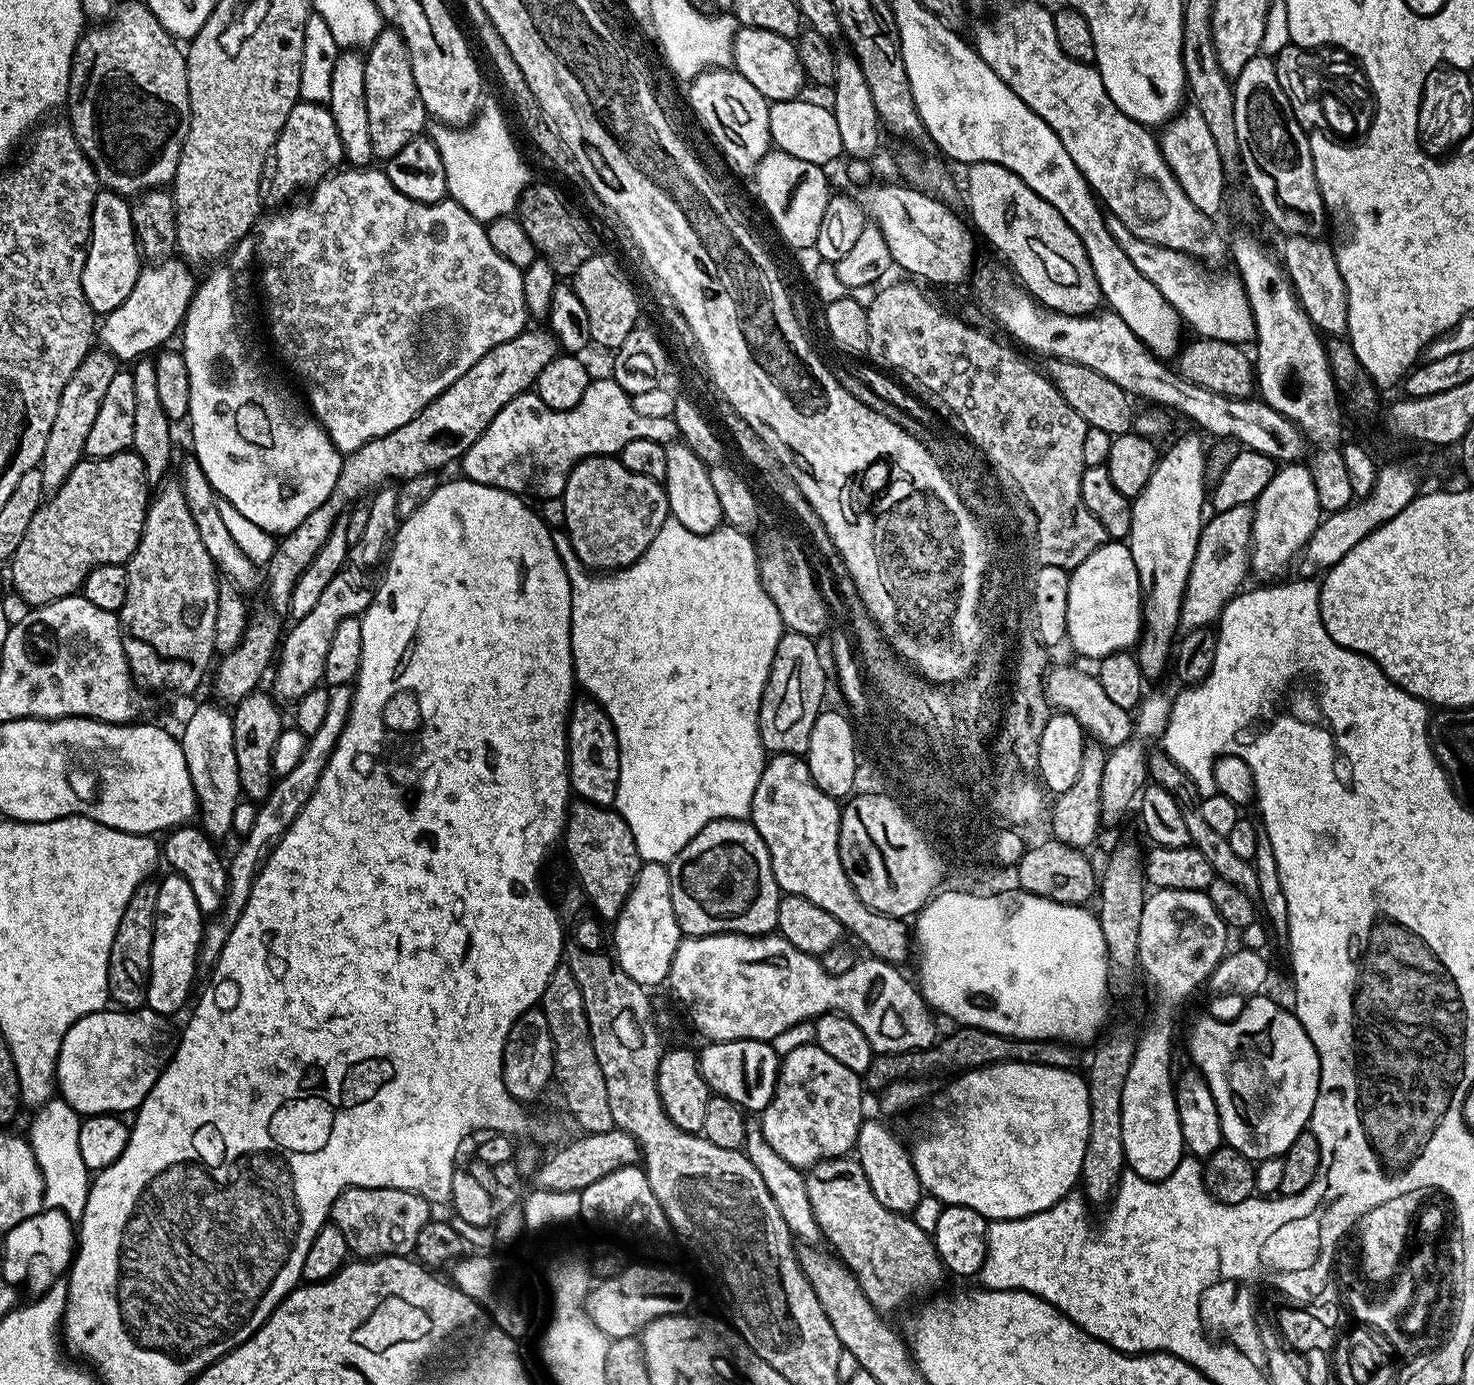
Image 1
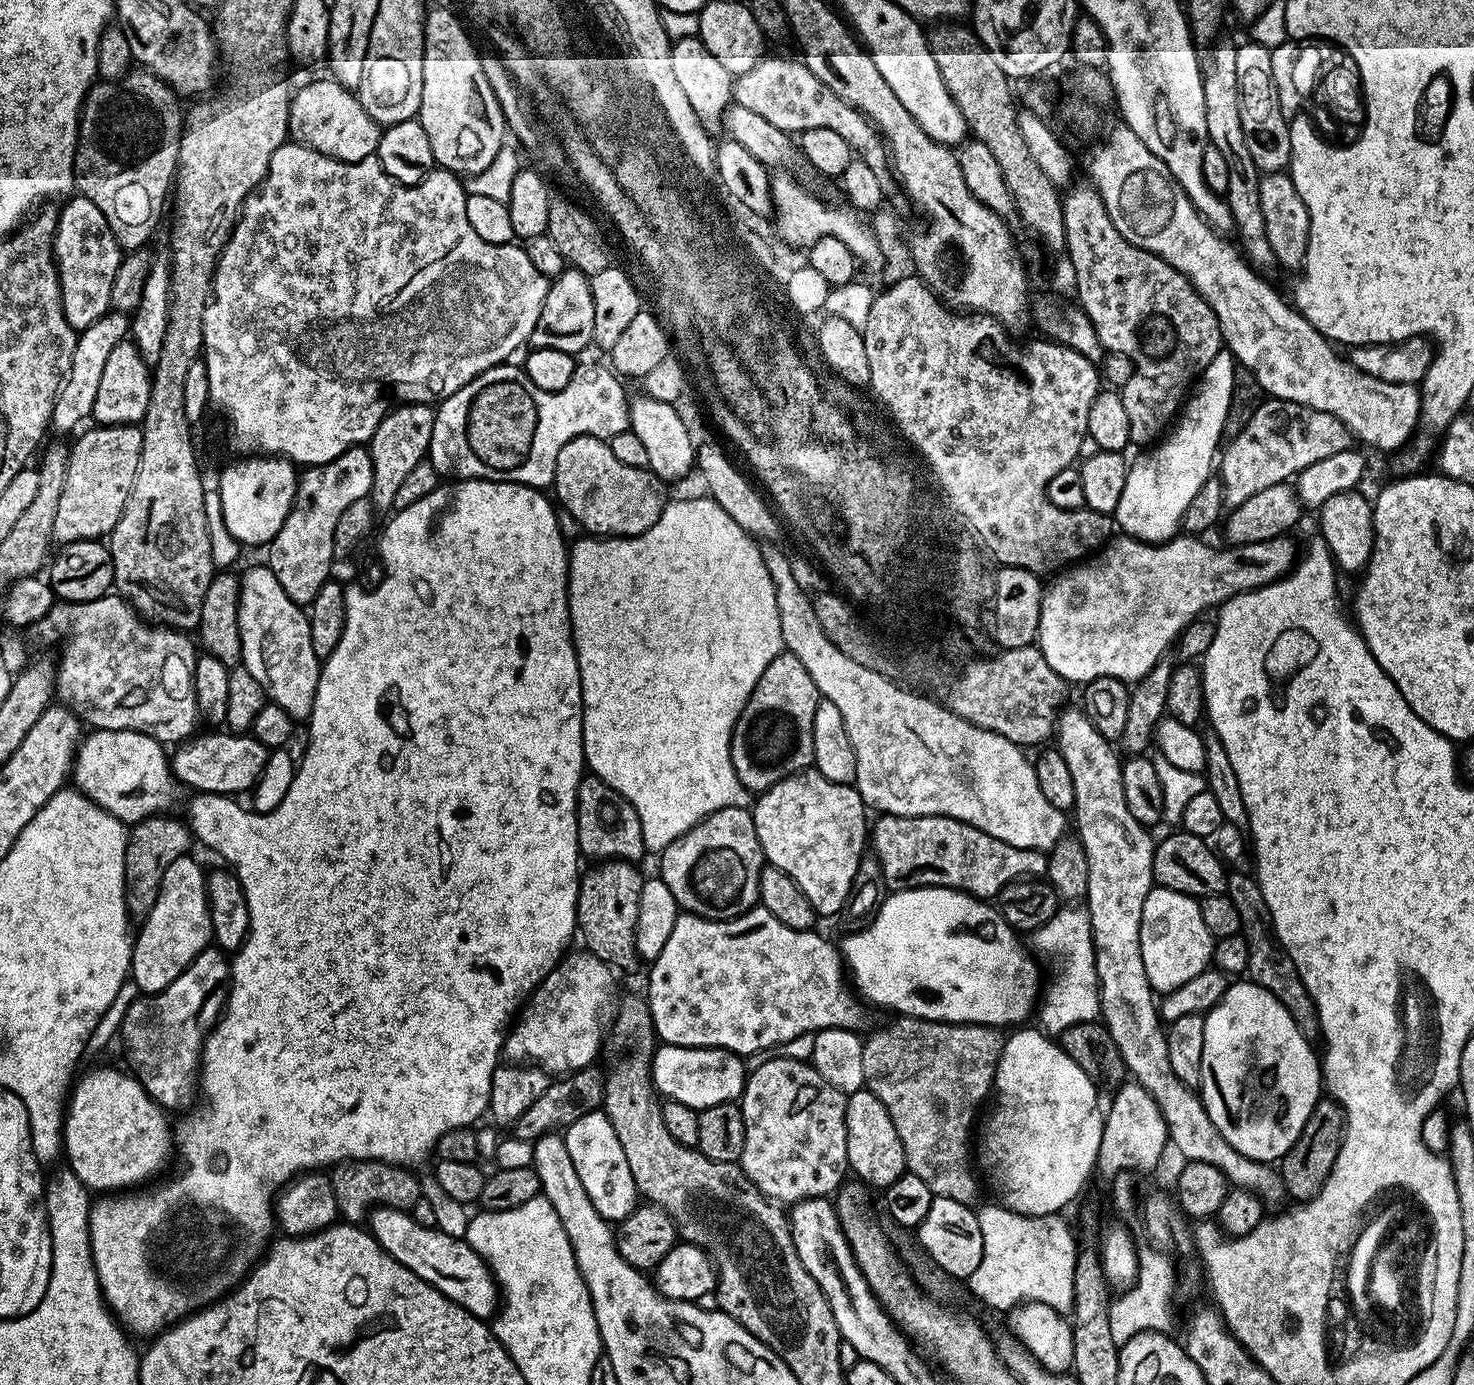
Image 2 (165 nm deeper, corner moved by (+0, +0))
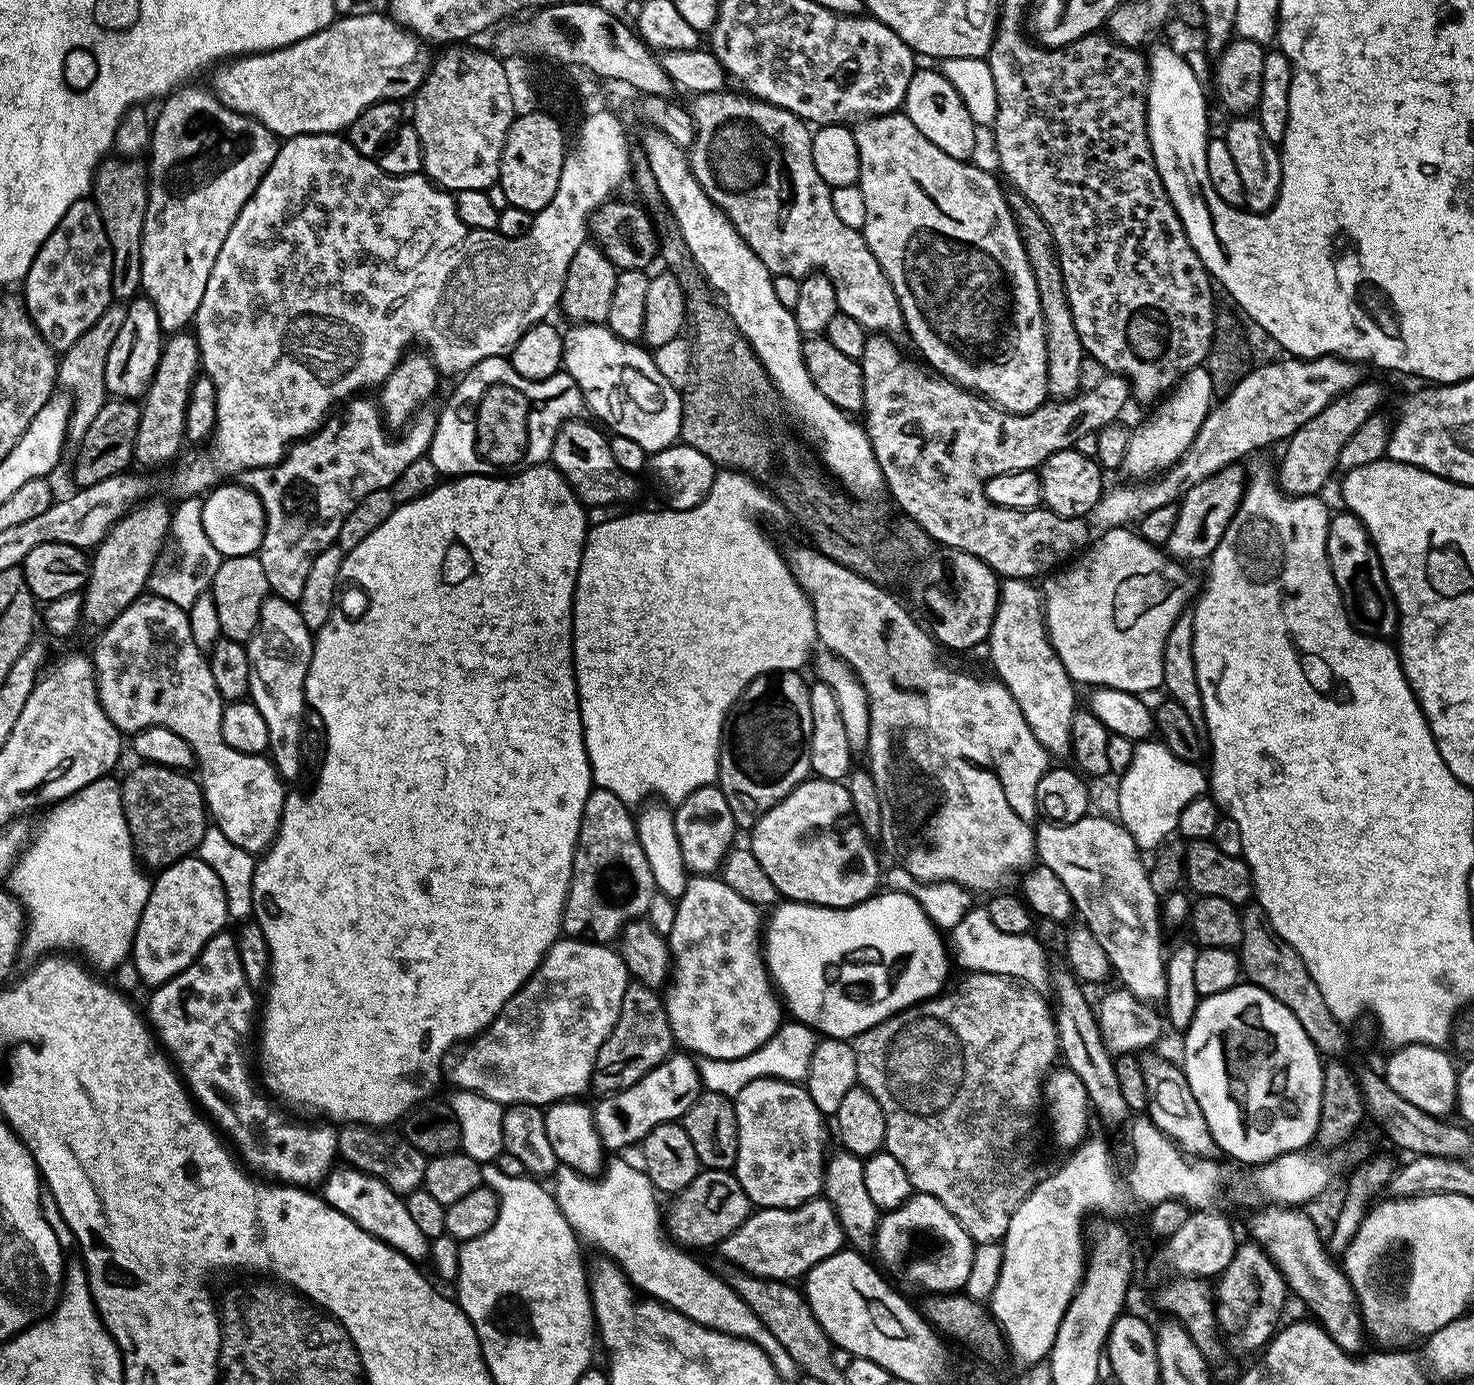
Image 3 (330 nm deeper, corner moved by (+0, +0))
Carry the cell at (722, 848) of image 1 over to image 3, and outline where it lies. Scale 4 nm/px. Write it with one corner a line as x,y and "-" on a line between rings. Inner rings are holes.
707,784
694,790
694,794
675,805
673,824
681,847
682,862
687,871
692,874
719,873
724,857
734,847
732,839
738,835
734,814
730,814
730,806
726,803
720,787
716,784

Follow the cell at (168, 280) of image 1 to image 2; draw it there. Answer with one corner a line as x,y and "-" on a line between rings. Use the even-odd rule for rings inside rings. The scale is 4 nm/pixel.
109,311
107,316
98,318
89,328
83,329
77,335
74,362
60,385
60,393
56,395
52,407
53,429
57,428
60,432
68,432
76,427
79,429
81,427
79,424
91,417
94,398
98,394
98,386
102,379
102,366
106,366
106,358
110,358
110,350
114,350
114,346
118,346
129,332
129,317
122,312

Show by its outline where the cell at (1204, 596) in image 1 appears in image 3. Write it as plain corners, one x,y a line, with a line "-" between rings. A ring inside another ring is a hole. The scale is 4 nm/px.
1361,382
1352,387
1351,392
1344,392
1326,410
1314,414
1310,422
1306,422
1297,432
1288,437
1284,457
1280,460
1280,472
1275,475
1275,481
1288,496
1315,496
1323,493
1328,479
1338,468
1338,454
1342,454
1342,446
1350,442
1354,430
1366,422
1373,414
1381,411
1380,403
1384,400
1384,388
1380,384

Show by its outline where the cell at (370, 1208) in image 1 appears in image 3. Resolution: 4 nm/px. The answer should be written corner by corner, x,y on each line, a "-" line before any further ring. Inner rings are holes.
346,1124
338,1131
338,1156
347,1167
378,1178
401,1198
419,1189
424,1183
429,1157
424,1156
396,1130
381,1130
367,1124

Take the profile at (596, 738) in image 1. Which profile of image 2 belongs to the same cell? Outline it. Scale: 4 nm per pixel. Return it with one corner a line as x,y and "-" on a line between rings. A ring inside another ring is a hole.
581,779
576,791
576,825
580,831
580,851
585,857
604,856
600,858
623,858
636,862
640,855
645,855
639,814
604,780

